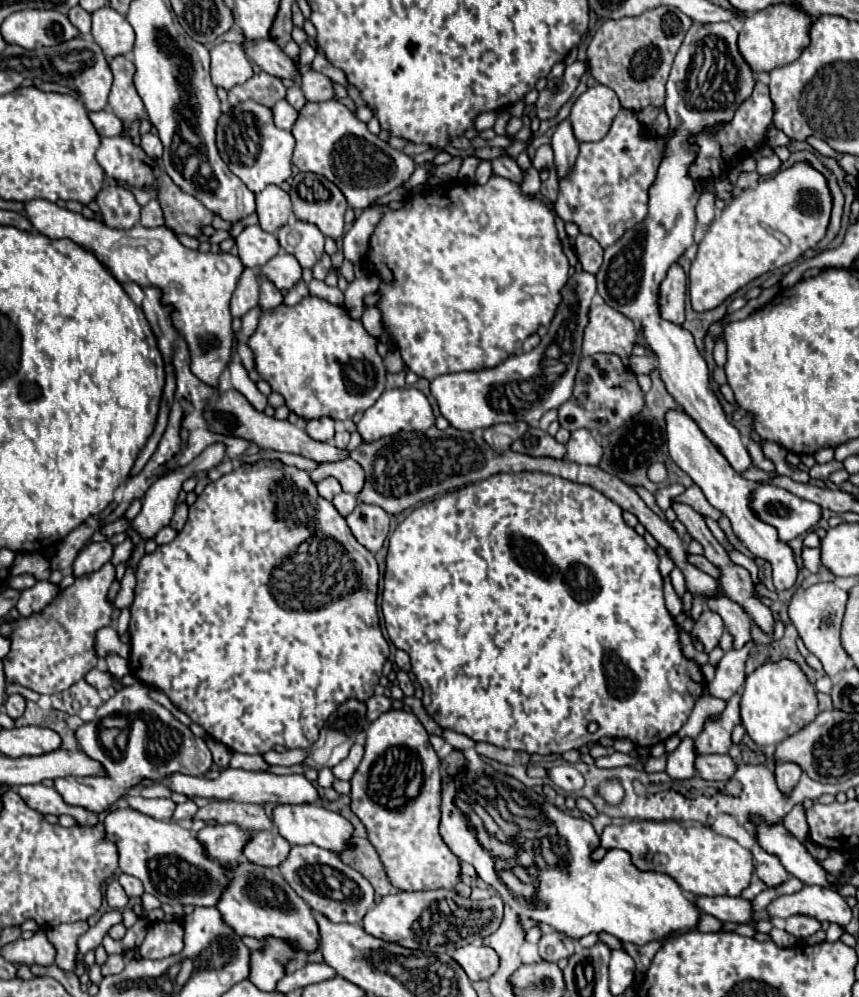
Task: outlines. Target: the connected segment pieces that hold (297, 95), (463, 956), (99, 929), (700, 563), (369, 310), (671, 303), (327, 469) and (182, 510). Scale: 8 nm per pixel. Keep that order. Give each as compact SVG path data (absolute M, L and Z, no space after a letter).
M293 85L293 87L289 87L287 89L287 97L285 97L297 111L307 103L305 101L305 97L303 97L303 93L301 93L301 89L299 89L299 85Z
M475 943L455 949L453 959L465 969L471 981L489 979L499 965L499 957L493 949L489 949L487 945L475 945Z
M109 911L99 919L99 923L95 927L91 927L87 933L83 933L79 937L79 941L77 941L77 965L83 961L87 951L93 951L101 943L101 939L107 935L111 925L115 925L119 921L121 921L121 913L119 911Z
M687 553L687 557L689 557L689 563L691 565L695 565L697 569L701 569L703 573L707 573L707 575L711 575L711 577L719 577L719 569L717 567L713 567L703 555L693 555L693 553Z
M365 307L361 321L363 321L365 329L367 329L373 337L381 337L383 325L381 325L381 311L379 311L379 307Z
M675 263L665 281L661 283L661 317L681 325L685 321L685 297L687 297L687 277L679 263Z
M345 457L341 461L333 461L333 463L319 463L317 469L313 469L309 473L309 477L313 483L319 483L325 477L335 477L341 483L343 491L353 493L353 495L357 495L365 483L363 469L351 457Z
M181 503L181 505L177 505L177 509L175 509L175 515L173 515L173 519L171 519L171 527L173 527L175 531L181 531L183 525L185 525L185 521L187 521L187 503Z

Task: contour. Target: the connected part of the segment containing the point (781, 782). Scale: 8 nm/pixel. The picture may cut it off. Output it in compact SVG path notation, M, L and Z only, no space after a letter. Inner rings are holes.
M775 763L775 781L777 781L777 787L781 789L781 793L785 793L785 797L789 797L789 793L797 785L801 773L803 771L801 771L799 765L793 765L793 763Z

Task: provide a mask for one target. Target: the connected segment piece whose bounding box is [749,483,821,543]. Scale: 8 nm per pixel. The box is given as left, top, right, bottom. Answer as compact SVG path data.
M759 483L749 497L749 507L761 521L773 525L779 533L779 541L791 541L811 531L821 519L821 507L807 499L801 499L771 483Z

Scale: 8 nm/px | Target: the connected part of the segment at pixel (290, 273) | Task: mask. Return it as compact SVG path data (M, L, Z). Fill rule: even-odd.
M281 251L261 269L261 277L273 281L277 289L293 289L301 281L301 265L293 255Z

